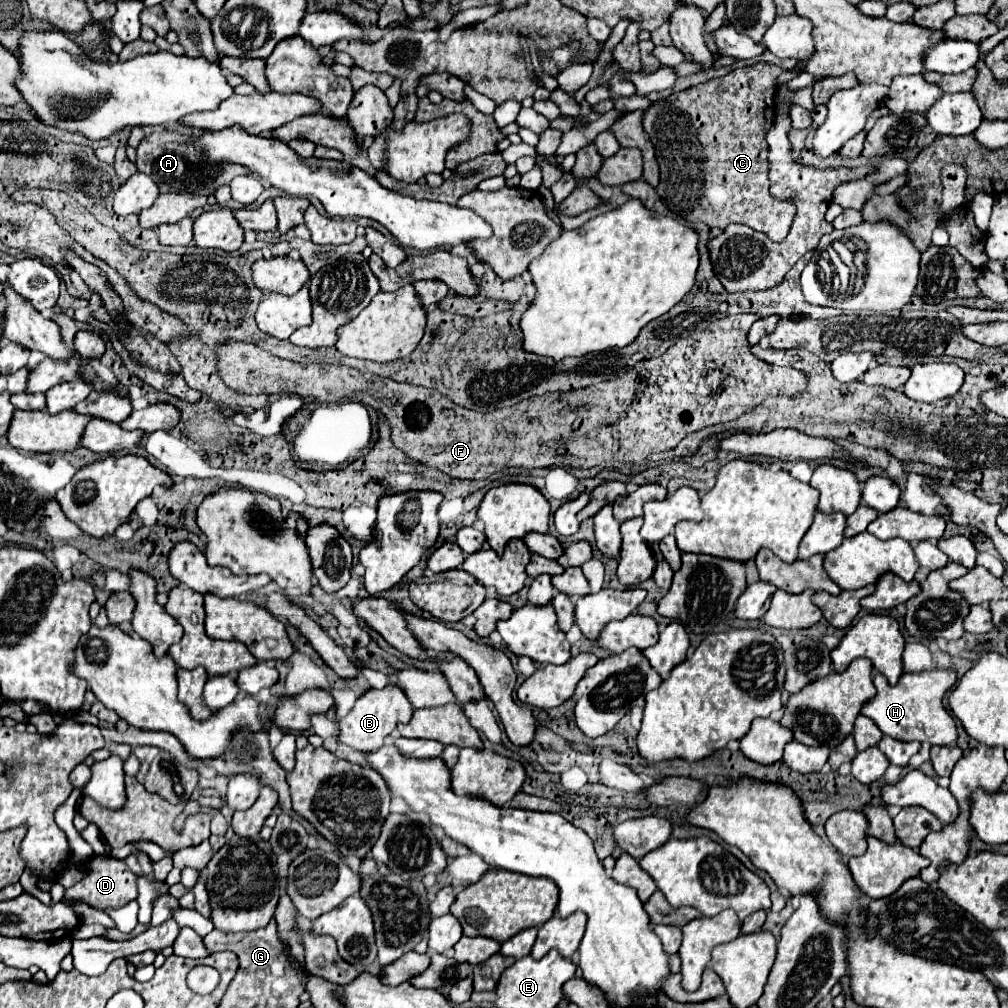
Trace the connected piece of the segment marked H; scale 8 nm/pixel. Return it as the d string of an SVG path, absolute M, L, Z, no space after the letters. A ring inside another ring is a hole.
M932 669L924 673L904 673L900 681L890 687L888 681L876 673L874 687L876 697L862 707L862 715L872 719L878 729L888 737L922 737L922 739L902 739L902 741L928 741L930 745L956 745L956 723L942 705L942 697L956 683L954 669ZM934 695L934 699L930 699ZM904 733L904 735L890 735Z

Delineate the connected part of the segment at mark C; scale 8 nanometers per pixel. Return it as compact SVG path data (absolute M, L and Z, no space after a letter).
M756 63L744 69L734 69L726 77L712 79L704 85L672 93L664 101L656 101L644 111L644 131L656 147L660 163L658 197L664 205L690 223L706 223L710 229L726 229L730 223L748 225L766 233L772 241L782 241L794 219L794 203L782 203L768 191L768 143L766 143L766 109L776 103L776 77L780 67Z

